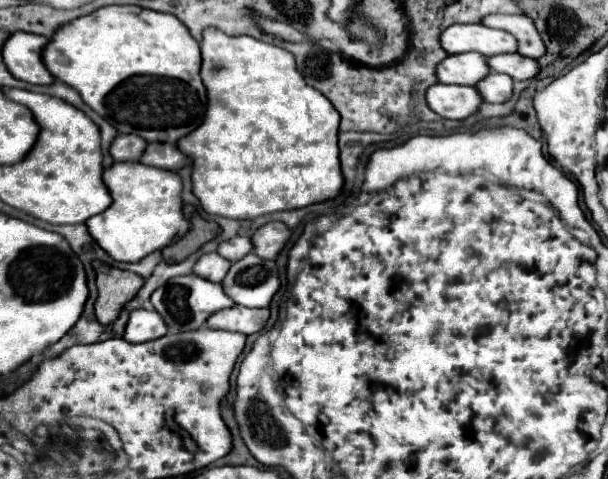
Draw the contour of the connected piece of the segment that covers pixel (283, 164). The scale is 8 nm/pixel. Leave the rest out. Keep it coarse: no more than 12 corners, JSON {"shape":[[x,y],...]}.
{"shape":[[204,32],[204,212],[334,200],[340,116],[294,56]]}

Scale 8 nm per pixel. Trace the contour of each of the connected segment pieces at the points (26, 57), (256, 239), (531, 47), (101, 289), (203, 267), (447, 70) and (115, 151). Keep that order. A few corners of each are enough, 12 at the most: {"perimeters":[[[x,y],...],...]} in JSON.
{"perimeters":[[[16,32],[2,50],[14,78],[50,86],[42,64],[48,38]],[[268,222],[252,236],[254,252],[276,260],[290,228]],[[490,14],[482,24],[506,30],[518,40],[518,54],[546,54],[534,22],[526,14]],[[104,268],[96,276],[96,318],[112,324],[142,288],[138,274]],[[216,252],[204,254],[194,274],[222,282],[230,262]],[[480,52],[452,54],[436,68],[442,84],[476,86],[488,76]],[[120,134],[110,146],[116,162],[140,160],[146,140]]]}

